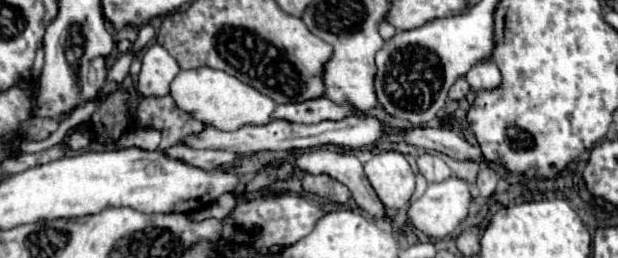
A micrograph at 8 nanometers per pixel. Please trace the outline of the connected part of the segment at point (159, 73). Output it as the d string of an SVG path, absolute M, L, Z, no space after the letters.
M153 43L143 55L137 91L143 97L169 95L169 85L177 73L179 73L179 65L175 57L171 57L171 53L163 45Z

